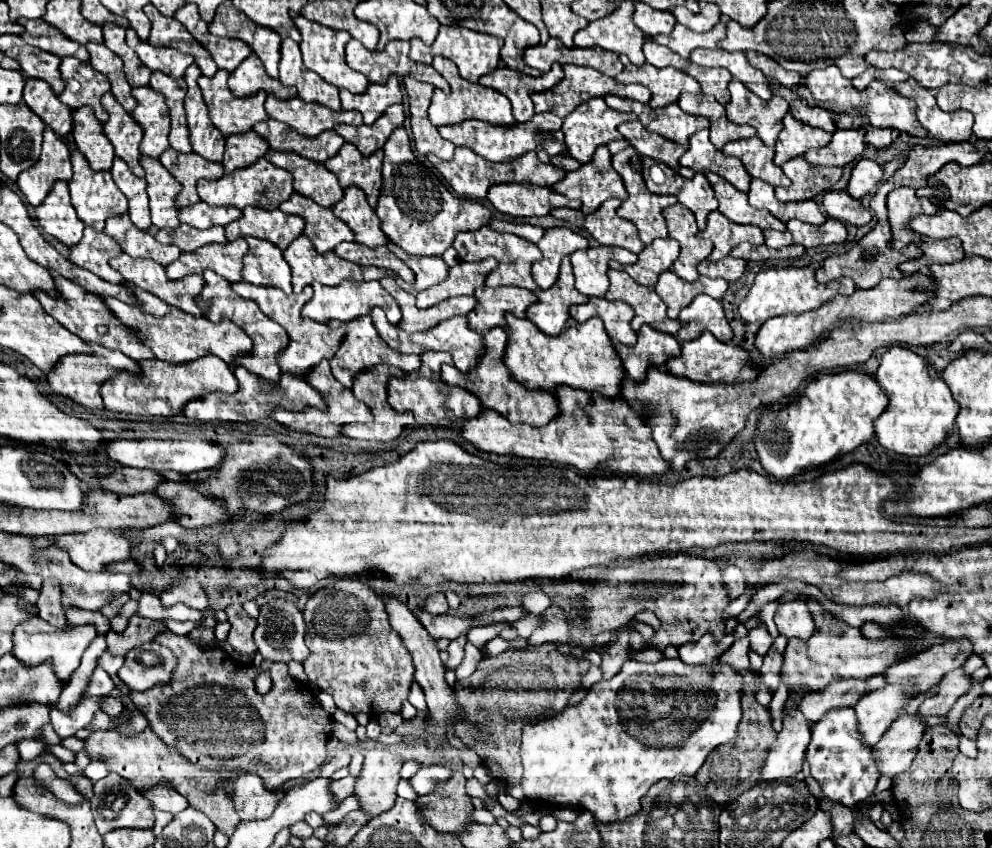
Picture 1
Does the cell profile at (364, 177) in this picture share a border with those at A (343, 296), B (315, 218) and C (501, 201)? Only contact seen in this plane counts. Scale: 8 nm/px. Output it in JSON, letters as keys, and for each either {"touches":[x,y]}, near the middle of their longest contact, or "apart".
{"A":"apart","B":"apart","C":"apart"}

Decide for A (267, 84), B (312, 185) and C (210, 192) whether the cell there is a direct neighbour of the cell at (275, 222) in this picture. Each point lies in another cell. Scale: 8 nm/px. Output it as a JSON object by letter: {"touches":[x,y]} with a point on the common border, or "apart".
{"A":"apart","B":"apart","C":{"touches":[260,207]}}

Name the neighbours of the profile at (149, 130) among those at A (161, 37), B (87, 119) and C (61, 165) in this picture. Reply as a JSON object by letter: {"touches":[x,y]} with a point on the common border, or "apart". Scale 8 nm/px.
{"A":"apart","B":"apart","C":"apart"}

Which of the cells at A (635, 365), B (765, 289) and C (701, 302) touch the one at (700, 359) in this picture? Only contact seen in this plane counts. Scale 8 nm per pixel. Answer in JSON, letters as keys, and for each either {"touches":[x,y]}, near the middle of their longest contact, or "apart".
{"A":{"touches":[676,356]},"B":"apart","C":{"touches":[717,338]}}

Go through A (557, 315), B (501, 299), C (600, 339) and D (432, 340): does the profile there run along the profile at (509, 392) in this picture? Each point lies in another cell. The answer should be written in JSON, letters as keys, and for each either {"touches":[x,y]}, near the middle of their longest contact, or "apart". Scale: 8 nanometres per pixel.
{"A":"apart","B":{"touches":[493,327]},"C":{"touches":[512,374]},"D":{"touches":[476,362]}}

